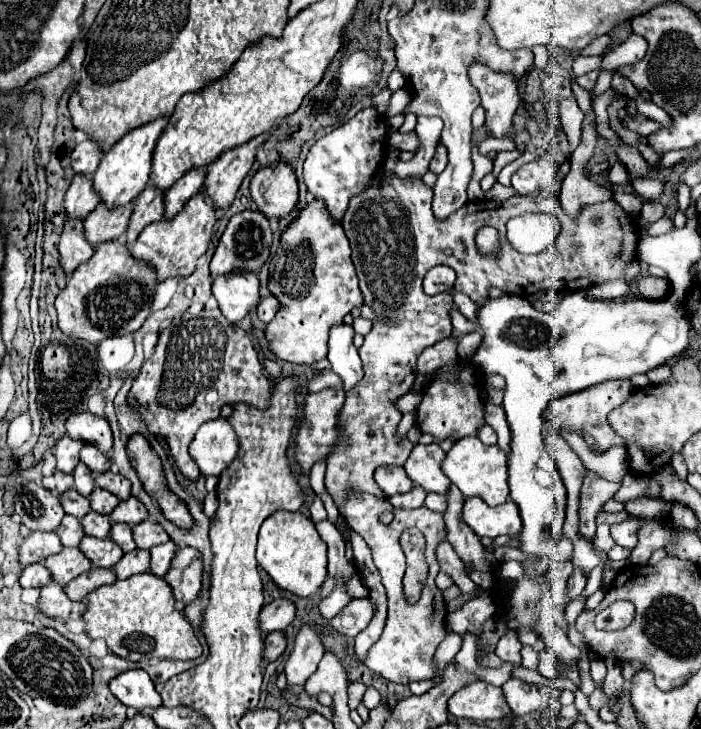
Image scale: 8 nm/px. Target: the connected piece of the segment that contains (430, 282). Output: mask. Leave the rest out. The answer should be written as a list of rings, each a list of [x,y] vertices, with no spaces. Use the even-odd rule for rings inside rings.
[[[435,266],[423,278],[423,292],[429,296],[449,292],[455,284],[455,272],[449,266]]]

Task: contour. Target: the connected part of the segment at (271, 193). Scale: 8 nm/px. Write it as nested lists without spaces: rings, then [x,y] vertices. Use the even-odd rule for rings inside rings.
[[[287,162],[269,164],[255,172],[249,184],[251,200],[257,204],[259,212],[267,218],[287,216],[295,210],[299,198],[299,186],[293,168]]]

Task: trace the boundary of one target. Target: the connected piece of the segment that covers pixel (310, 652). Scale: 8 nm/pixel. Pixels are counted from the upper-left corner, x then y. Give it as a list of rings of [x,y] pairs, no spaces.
[[[303,626],[295,640],[295,648],[285,664],[287,686],[303,686],[307,678],[317,670],[317,664],[323,658],[323,652],[325,650],[317,630],[313,626]]]

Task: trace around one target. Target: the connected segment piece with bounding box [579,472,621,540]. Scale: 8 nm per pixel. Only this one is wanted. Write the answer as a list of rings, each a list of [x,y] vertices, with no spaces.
[[[587,472],[583,490],[581,490],[581,506],[579,506],[579,532],[583,538],[593,540],[595,536],[595,516],[601,512],[603,502],[613,498],[621,484],[601,480],[593,472]]]

